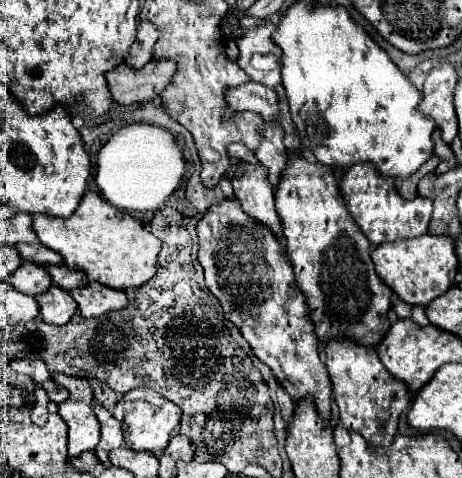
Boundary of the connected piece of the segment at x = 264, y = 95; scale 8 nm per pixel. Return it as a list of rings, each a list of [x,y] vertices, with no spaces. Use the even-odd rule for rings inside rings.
[[[245,82],[237,88],[229,88],[225,100],[231,110],[249,108],[261,114],[265,120],[279,120],[279,100],[273,88],[267,88],[259,82]]]

